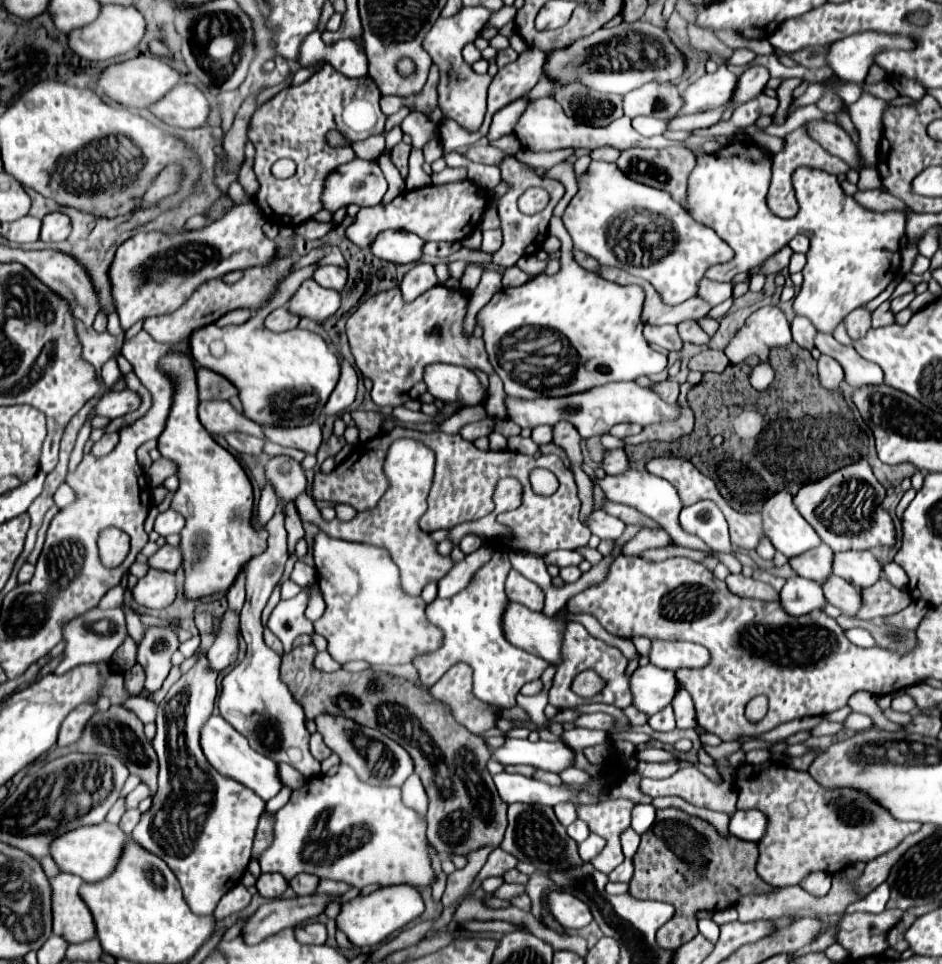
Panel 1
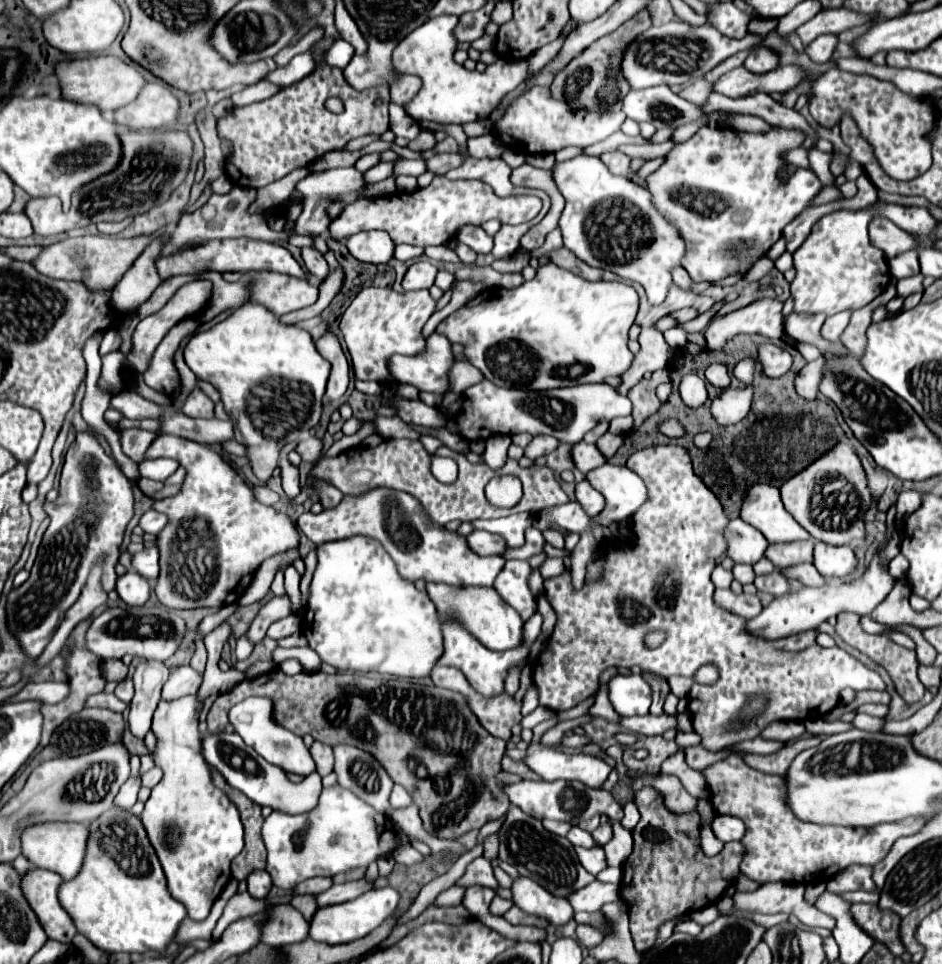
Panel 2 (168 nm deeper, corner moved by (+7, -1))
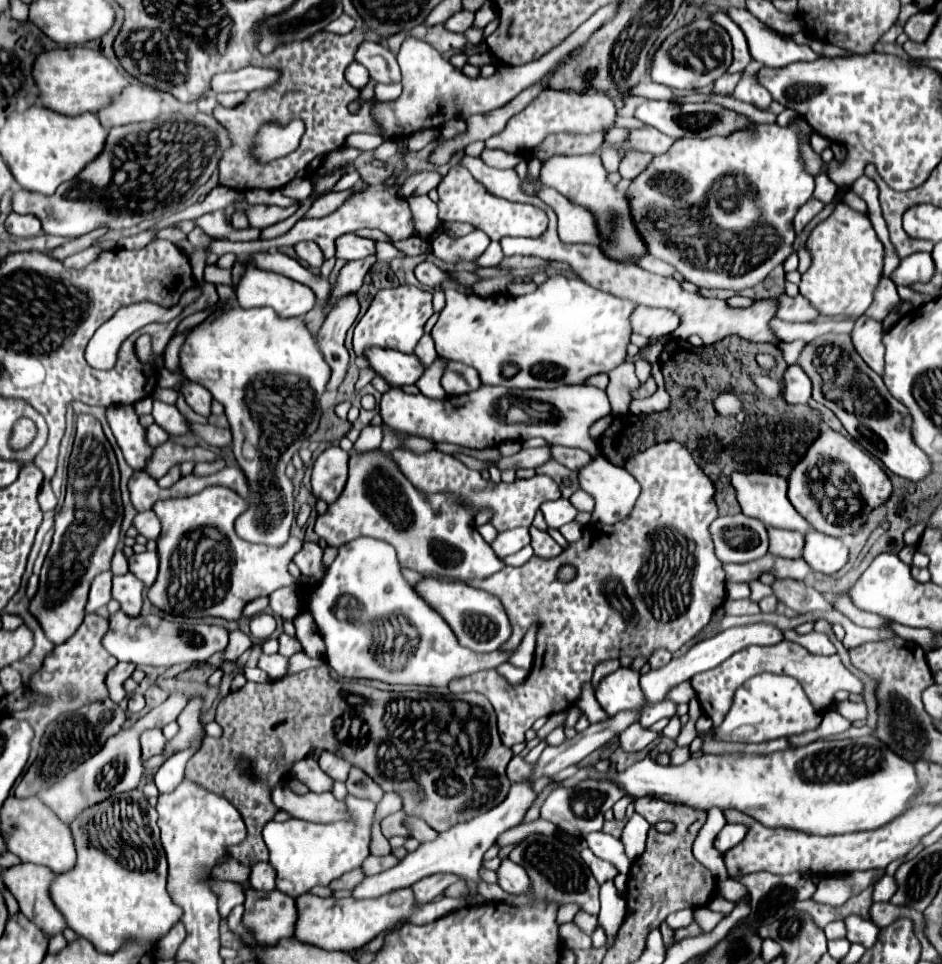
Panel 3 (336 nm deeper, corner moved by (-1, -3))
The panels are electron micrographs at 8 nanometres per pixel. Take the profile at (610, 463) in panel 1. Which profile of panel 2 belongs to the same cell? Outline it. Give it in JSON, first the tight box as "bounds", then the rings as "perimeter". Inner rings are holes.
{"bounds":[572,442,606,472],"perimeter":[[[578,442],[572,448],[572,460],[576,464],[576,468],[580,472],[590,472],[594,468],[600,468],[602,464],[606,464],[606,456],[594,446],[594,444],[586,444],[586,442]]]}

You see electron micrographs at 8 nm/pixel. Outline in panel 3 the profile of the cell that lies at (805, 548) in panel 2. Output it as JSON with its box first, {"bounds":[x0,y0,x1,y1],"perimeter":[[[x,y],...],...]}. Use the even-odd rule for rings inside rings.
{"bounds":[768,526,804,558],"perimeter":[[[768,526],[768,540],[770,540],[770,548],[768,548],[770,554],[782,558],[802,558],[804,536],[800,532]]]}

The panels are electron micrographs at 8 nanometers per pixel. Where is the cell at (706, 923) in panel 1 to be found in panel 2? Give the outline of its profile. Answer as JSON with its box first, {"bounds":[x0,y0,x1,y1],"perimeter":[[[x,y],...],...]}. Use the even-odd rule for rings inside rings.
{"bounds":[675,920,702,936],"perimeter":[[[686,920],[686,922],[682,922],[682,924],[678,924],[675,926],[675,932],[683,932],[686,934],[690,934],[690,936],[698,936],[698,932],[702,932],[702,924],[698,924],[698,922],[694,922],[694,920]]]}

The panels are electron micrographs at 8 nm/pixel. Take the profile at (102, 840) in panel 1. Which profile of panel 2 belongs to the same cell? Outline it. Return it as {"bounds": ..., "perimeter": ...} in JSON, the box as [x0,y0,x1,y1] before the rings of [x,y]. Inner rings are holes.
{"bounds":[22,822,90,880],"perimeter":[[[58,822],[58,824],[36,824],[34,828],[28,828],[22,834],[22,854],[38,868],[52,870],[60,874],[64,880],[72,880],[84,864],[86,848],[90,838],[90,826],[88,824],[70,824],[70,822]]]}

